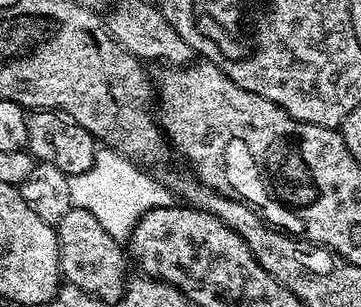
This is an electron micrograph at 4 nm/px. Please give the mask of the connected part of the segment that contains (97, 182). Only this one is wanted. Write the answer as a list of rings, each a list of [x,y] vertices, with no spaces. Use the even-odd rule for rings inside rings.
[[[100,148],[96,151],[94,164],[90,164],[86,172],[69,177],[70,200],[73,206],[97,217],[110,236],[117,240],[127,240],[132,237],[132,230],[142,215],[154,208],[173,205],[174,202],[173,191],[148,174],[151,173],[131,158],[123,158],[116,150]]]

